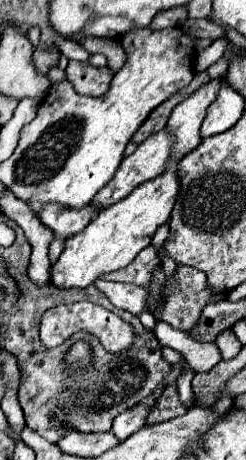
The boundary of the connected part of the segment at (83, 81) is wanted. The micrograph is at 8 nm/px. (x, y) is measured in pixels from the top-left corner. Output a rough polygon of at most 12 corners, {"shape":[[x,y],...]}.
{"shape":[[89,62],[67,64],[67,78],[79,94],[101,96],[113,72]]}

